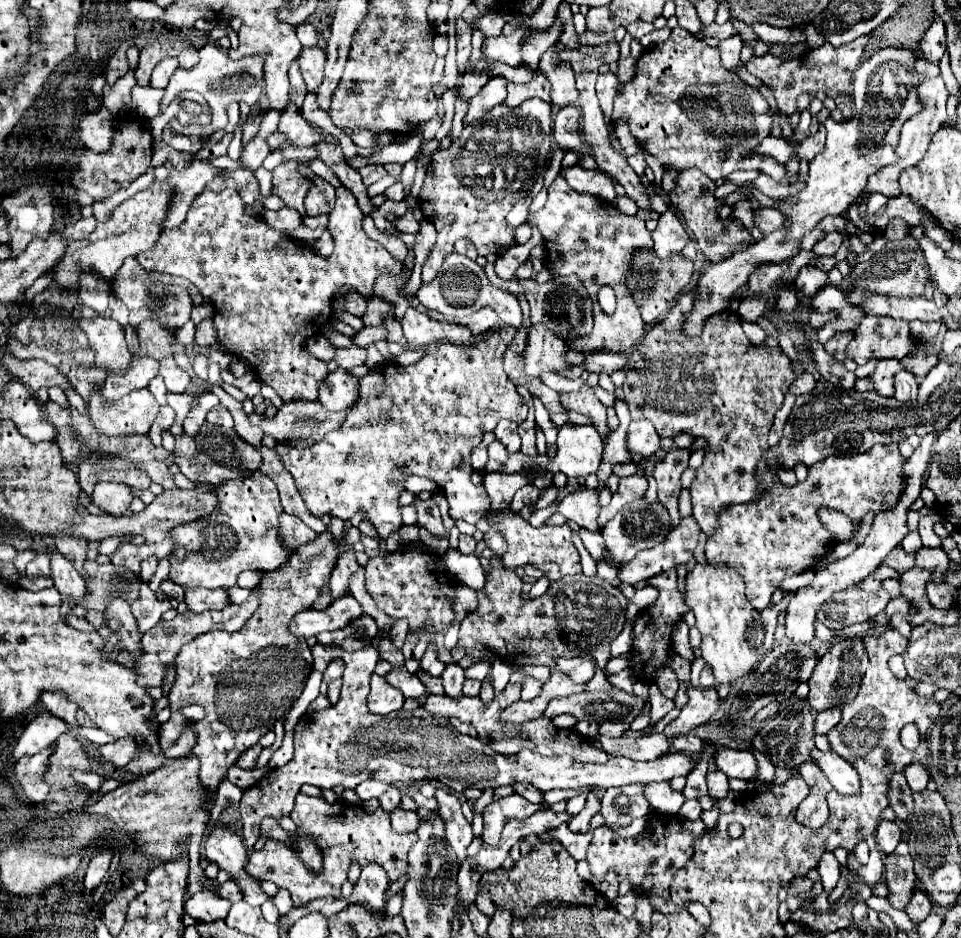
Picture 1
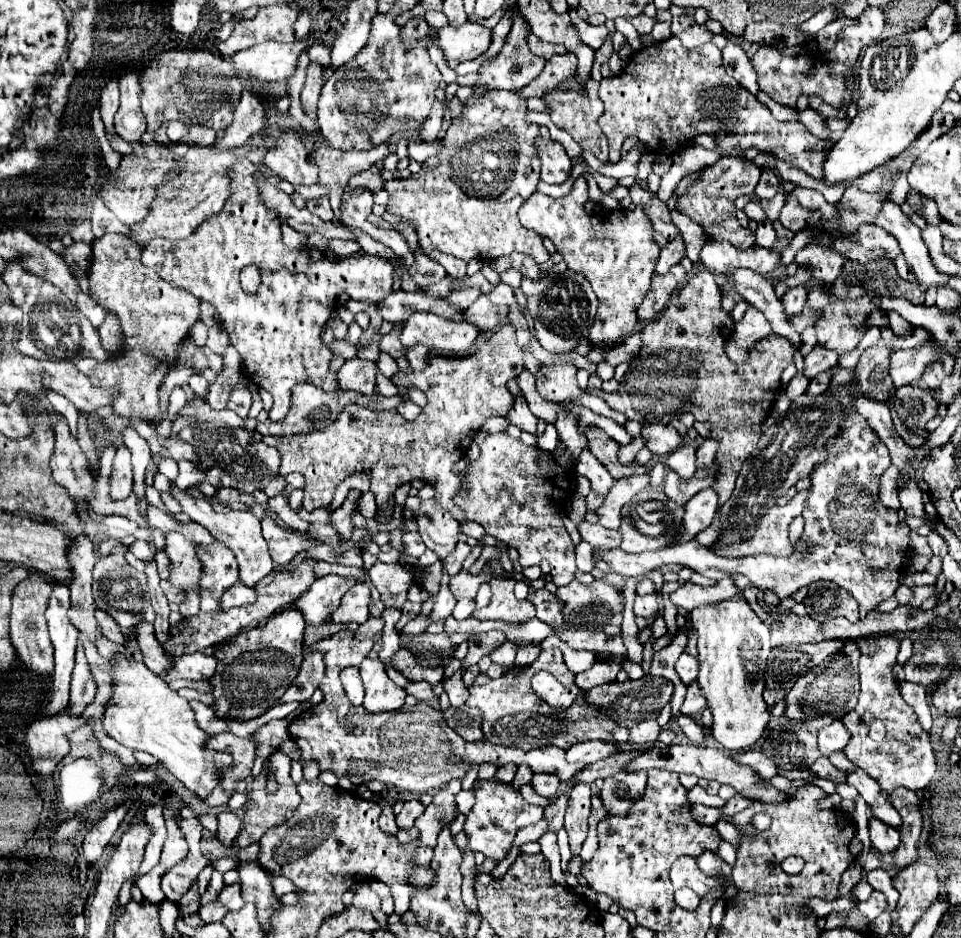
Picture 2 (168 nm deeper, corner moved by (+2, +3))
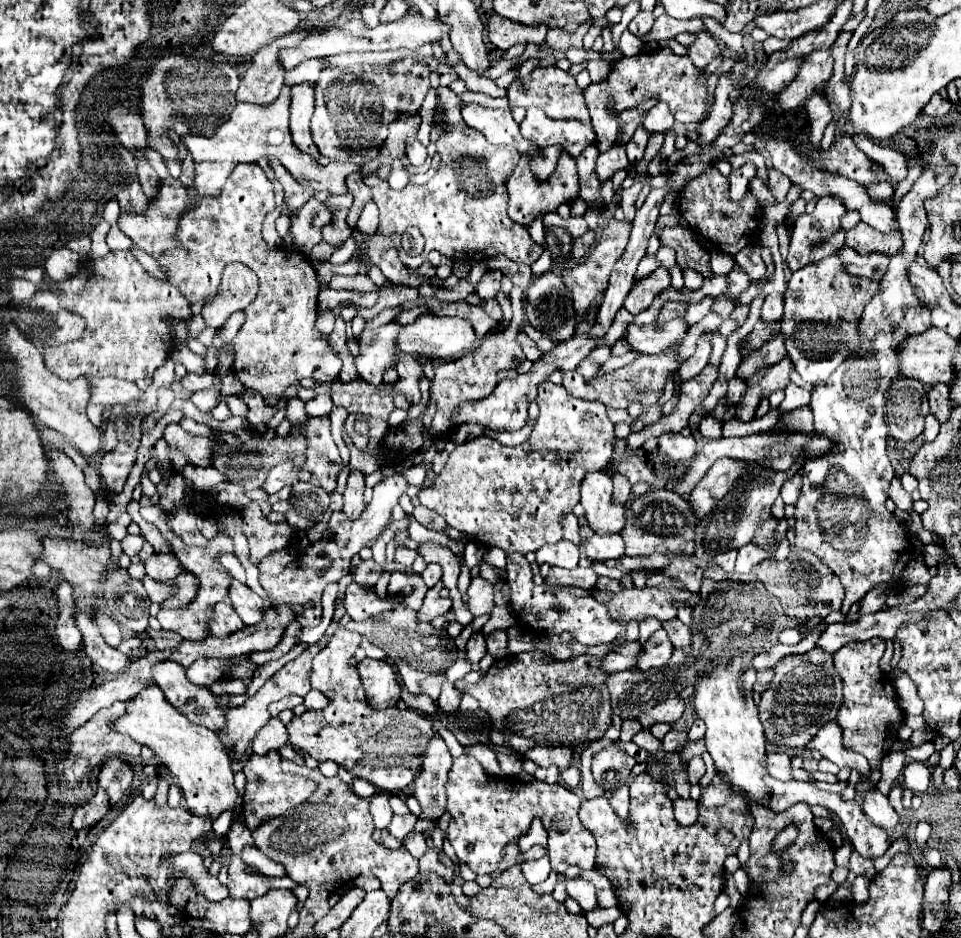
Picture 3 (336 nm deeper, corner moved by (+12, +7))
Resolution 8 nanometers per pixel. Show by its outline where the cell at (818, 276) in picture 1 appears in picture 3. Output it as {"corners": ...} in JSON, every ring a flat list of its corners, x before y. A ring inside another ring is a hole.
{"corners":[[779,293,777,295,769,295,765,299,765,303,763,303,761,317,765,321,779,321,781,319,781,313,783,313,783,309,781,309,781,295]]}

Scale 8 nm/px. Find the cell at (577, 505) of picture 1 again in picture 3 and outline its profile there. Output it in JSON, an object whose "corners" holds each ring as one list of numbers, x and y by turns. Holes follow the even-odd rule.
{"corners":[[591,537,583,543,585,555,591,561,607,561,607,559,619,559,623,557,623,539,621,537]]}

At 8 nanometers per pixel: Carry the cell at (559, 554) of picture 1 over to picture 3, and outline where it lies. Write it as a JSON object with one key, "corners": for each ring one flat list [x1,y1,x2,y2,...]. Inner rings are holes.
{"corners":[[543,381,537,387,537,405,541,407,531,437,517,447,505,447,497,439,477,437,459,445,435,479,433,489,421,489,419,501,427,509,437,511,457,531,471,537,483,547,499,547,505,553,529,553,543,545,553,545,563,539,561,521,579,503,579,487,587,473,603,471,611,459,615,433,607,417,607,407,601,401,585,401,569,395,563,385]]}

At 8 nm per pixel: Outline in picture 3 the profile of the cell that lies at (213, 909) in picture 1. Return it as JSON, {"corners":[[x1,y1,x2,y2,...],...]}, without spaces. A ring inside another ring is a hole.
{"corners":[[233,853,229,861,229,897,255,899,265,895,271,885,265,881,263,873,249,873,249,865,243,863,241,853]]}

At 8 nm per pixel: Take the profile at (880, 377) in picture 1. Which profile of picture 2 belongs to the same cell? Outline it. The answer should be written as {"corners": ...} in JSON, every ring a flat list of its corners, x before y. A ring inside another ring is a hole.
{"corners":[[933,347,893,351,889,361,889,375,893,379,893,385,917,385,925,367,933,361,937,361,937,353]]}

